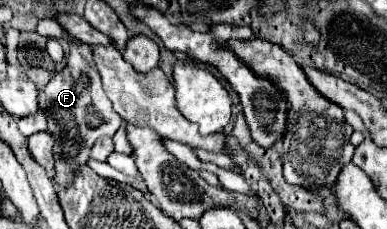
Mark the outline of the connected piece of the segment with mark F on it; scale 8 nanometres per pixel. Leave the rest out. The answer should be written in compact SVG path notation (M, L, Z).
M69 43L67 65L39 91L39 107L43 107L49 131L55 137L55 179L61 185L69 185L73 173L85 165L97 137L113 137L123 125L123 119L113 111L101 87L101 75L97 75L97 67L93 67L93 51L87 43Z

